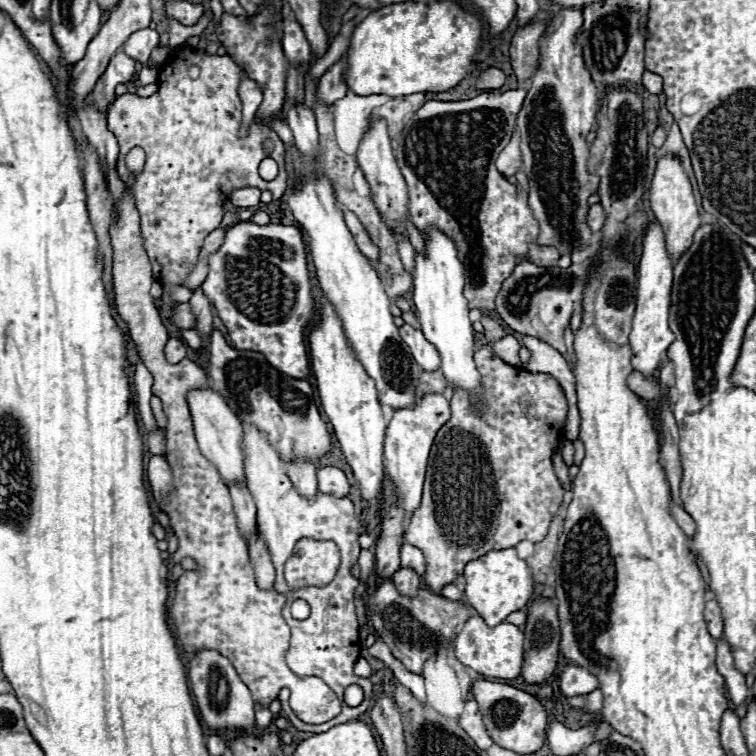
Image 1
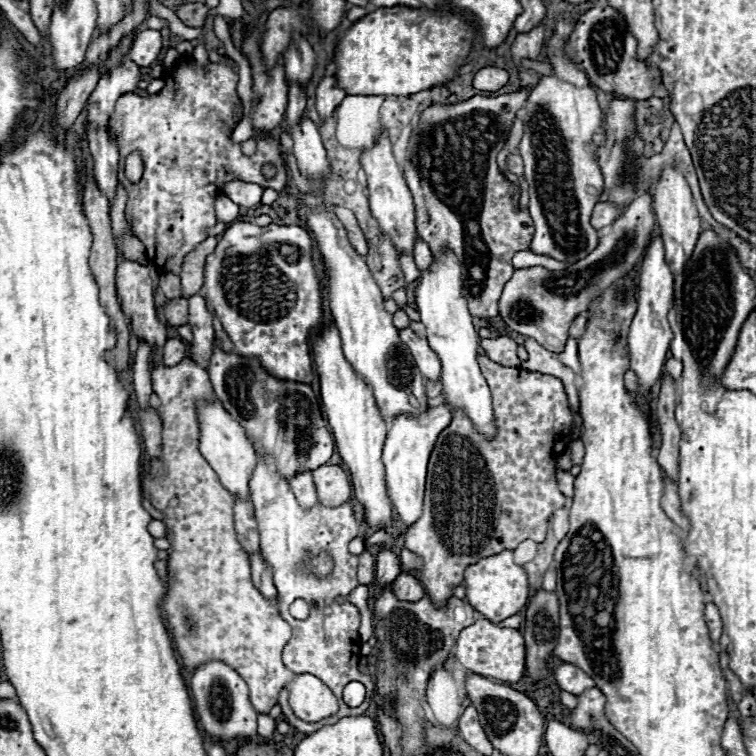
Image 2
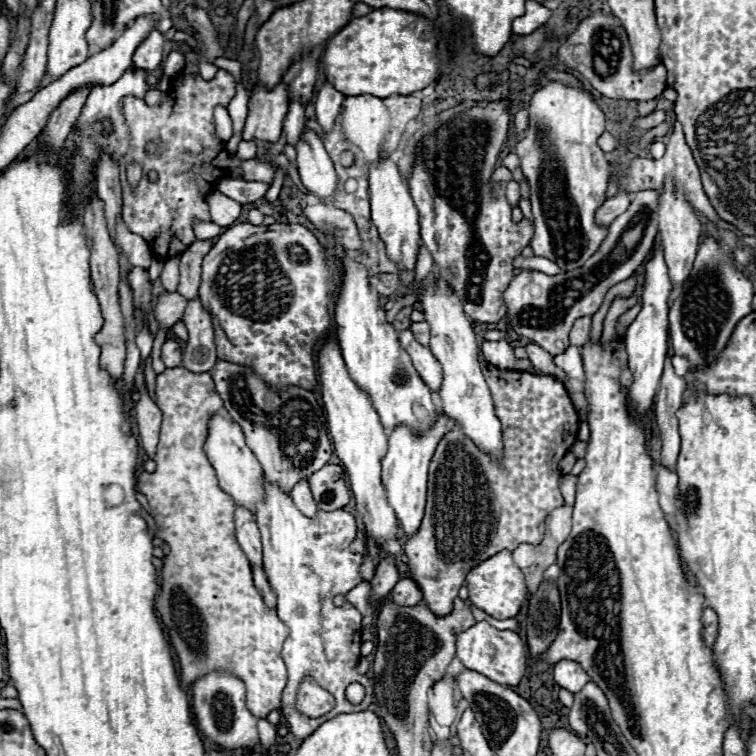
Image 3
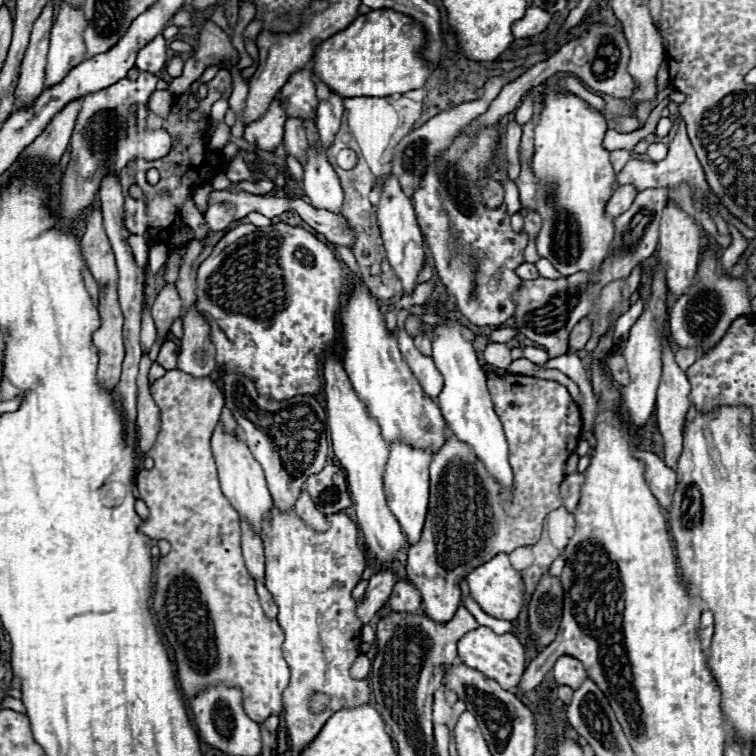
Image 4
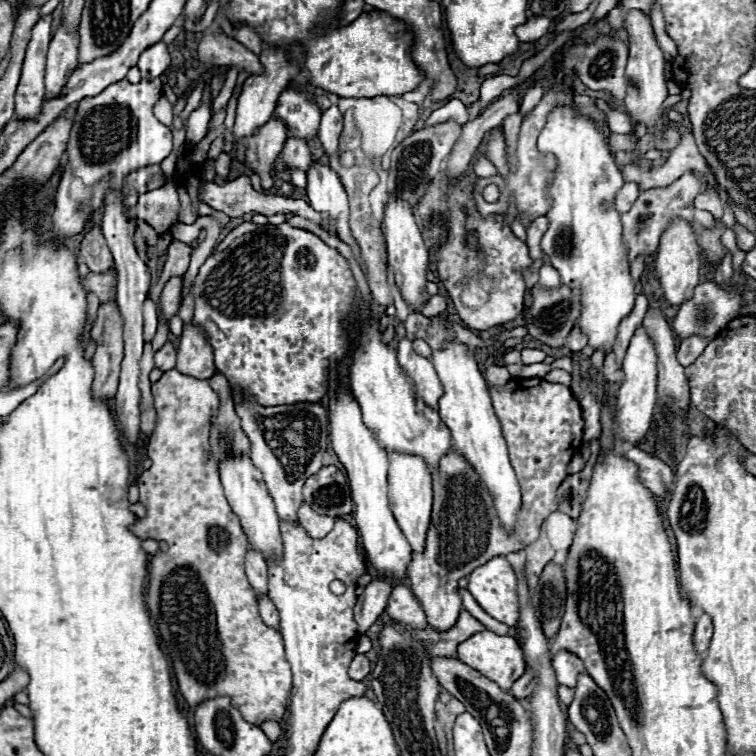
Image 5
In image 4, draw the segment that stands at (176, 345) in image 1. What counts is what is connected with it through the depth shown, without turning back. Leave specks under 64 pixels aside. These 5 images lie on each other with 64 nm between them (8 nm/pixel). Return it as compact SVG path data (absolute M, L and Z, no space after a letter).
M166 340L160 348L160 354L158 354L158 360L166 370L174 370L176 368L176 362L178 362L178 346L170 340Z

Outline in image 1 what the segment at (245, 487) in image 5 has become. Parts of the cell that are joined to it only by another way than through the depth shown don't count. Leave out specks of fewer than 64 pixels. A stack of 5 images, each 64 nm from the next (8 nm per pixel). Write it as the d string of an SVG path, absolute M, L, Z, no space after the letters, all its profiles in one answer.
M202 388L202 390L190 390L186 396L192 422L194 422L194 432L198 446L202 454L212 460L222 474L224 482L242 482L244 480L244 454L242 454L242 426L234 412L230 412L228 404L214 392L212 388Z

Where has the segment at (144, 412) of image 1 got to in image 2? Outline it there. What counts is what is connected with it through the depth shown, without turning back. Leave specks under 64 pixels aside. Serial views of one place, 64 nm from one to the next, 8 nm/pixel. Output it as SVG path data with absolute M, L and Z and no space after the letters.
M140 342L136 358L134 358L134 392L138 398L138 406L142 410L148 408L148 398L152 394L152 382L150 382L150 370L148 370L148 352L150 352L150 346L146 342Z

